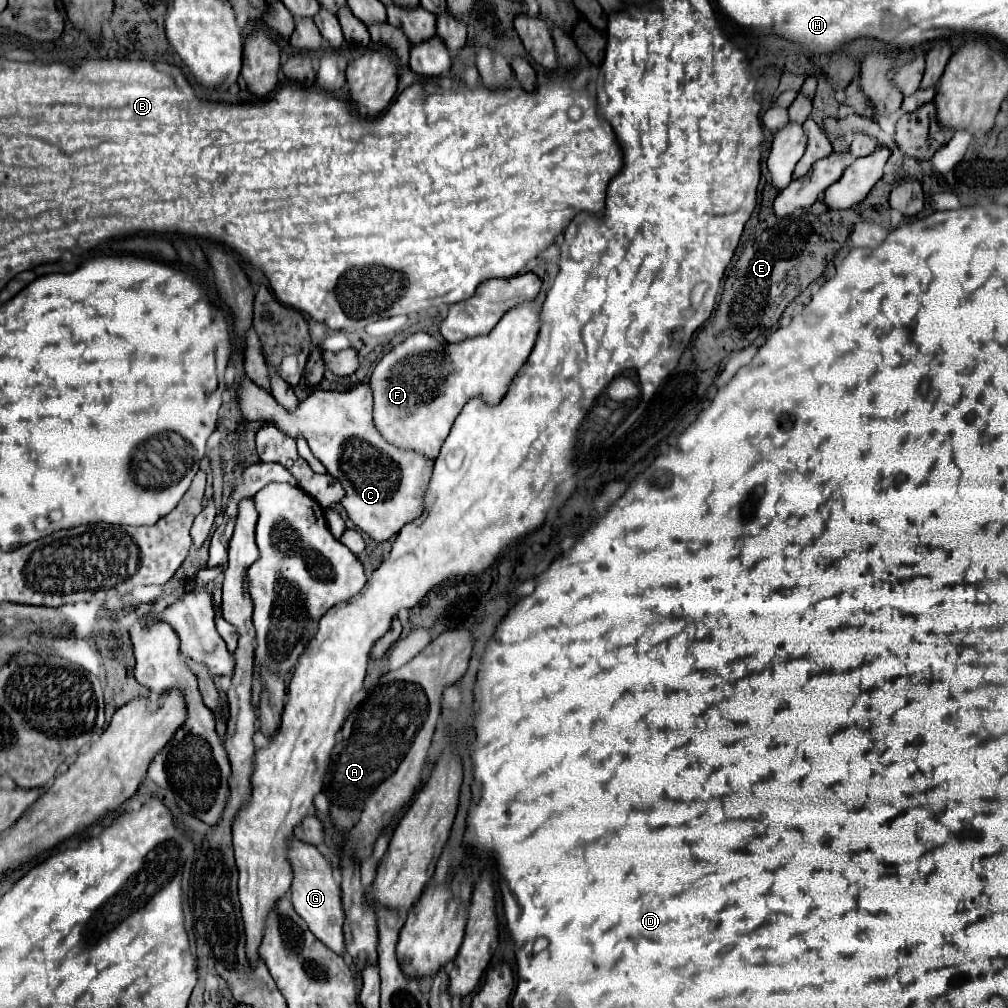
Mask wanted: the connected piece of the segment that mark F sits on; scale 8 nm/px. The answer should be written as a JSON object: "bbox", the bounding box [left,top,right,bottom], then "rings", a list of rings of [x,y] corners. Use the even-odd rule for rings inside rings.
{"bbox":[369,301,541,459],"rings":[[[527,301],[509,309],[489,335],[465,339],[463,343],[439,345],[427,333],[407,337],[375,365],[369,381],[375,397],[373,417],[377,429],[393,445],[435,459],[455,417],[471,397],[481,395],[489,405],[503,399],[509,381],[527,361],[539,329],[541,313],[533,301]]]}

